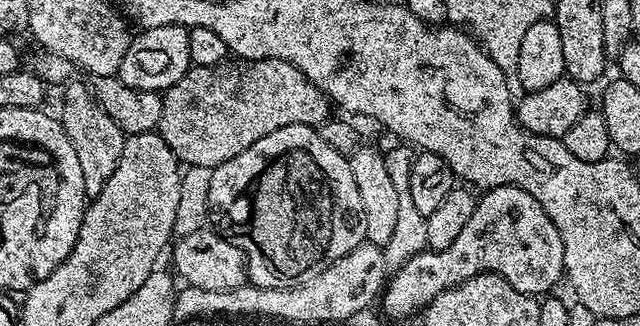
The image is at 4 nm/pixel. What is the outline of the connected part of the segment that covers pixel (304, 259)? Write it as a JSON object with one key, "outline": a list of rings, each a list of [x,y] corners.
{"outline":[[[309,124],[281,126],[281,130],[273,130],[273,134],[253,142],[249,150],[241,150],[237,158],[229,158],[229,162],[213,168],[208,214],[214,231],[246,256],[247,278],[256,288],[301,286],[365,240],[361,194],[357,182],[353,182],[350,159],[337,154]]]}

